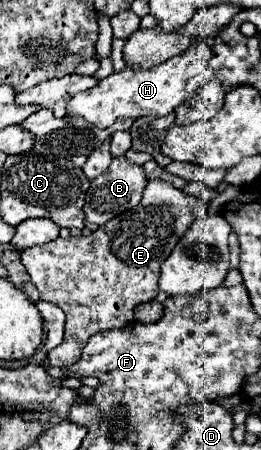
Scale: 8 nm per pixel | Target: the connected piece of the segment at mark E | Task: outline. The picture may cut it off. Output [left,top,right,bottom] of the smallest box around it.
[22,180,200,368]

